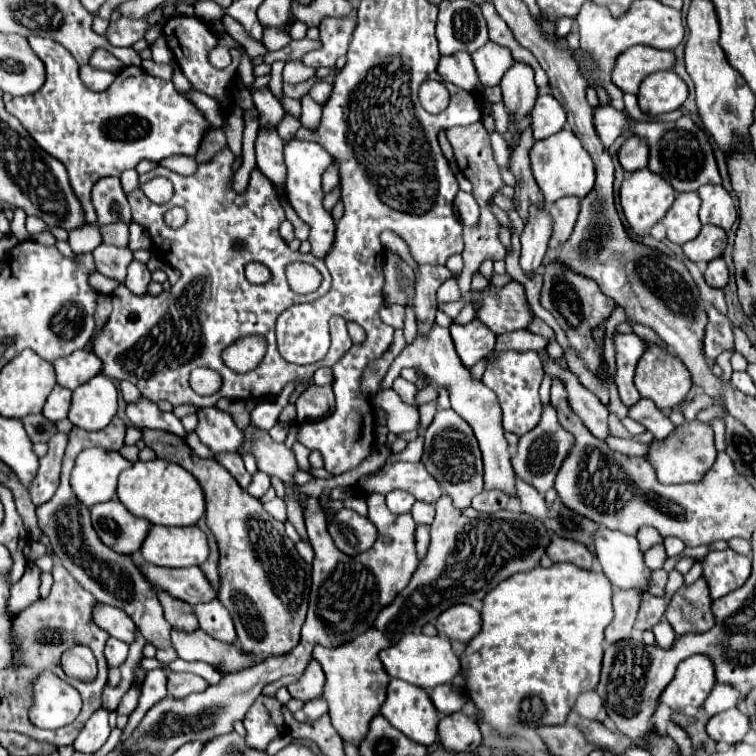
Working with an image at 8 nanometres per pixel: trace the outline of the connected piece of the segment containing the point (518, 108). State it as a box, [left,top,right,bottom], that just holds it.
[500,63,538,123]

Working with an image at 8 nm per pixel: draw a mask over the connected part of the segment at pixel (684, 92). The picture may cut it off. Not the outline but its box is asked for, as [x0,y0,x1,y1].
[638,71,688,115]

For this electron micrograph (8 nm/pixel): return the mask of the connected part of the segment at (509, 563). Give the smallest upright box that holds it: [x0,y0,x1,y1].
[314,495,550,745]

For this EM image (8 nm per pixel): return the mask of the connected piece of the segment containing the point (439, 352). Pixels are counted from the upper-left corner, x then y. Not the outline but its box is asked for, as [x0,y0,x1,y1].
[380,325,516,497]

